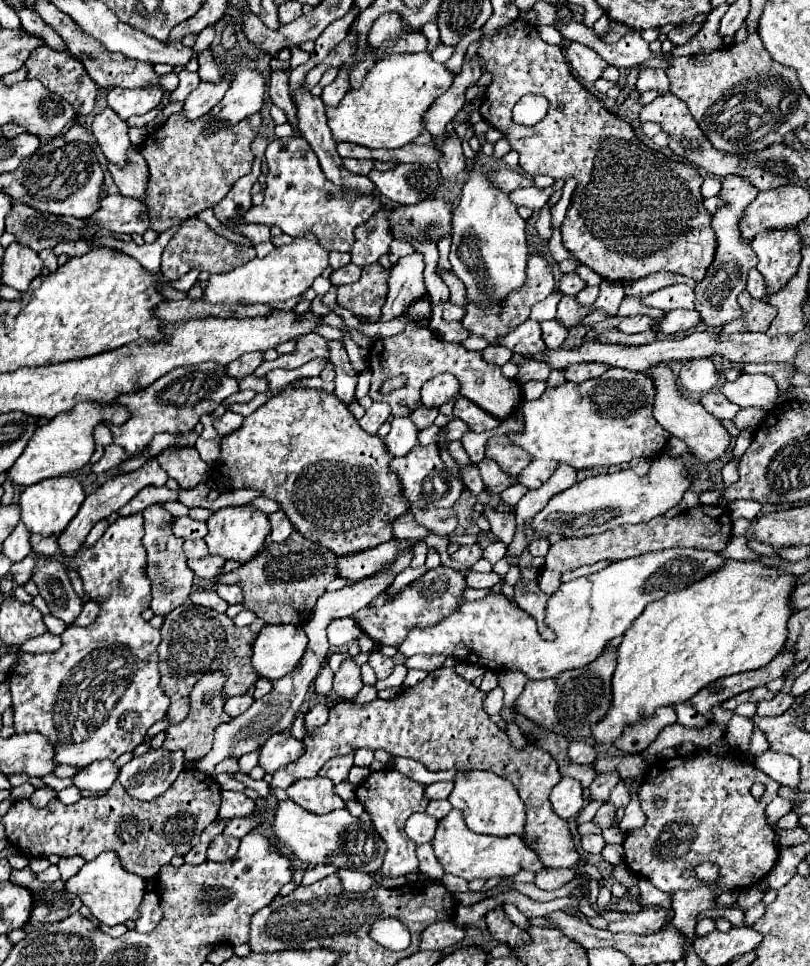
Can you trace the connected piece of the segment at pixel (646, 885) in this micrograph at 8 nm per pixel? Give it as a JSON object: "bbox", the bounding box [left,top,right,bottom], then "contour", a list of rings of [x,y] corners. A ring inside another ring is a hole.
{"bbox":[638,877,674,927],"contour":[[[640,877],[638,887],[640,887],[640,901],[646,901],[648,905],[660,905],[666,908],[669,919],[664,927],[668,927],[674,917],[670,895],[668,895],[668,893],[664,893],[664,891],[660,891],[660,889],[656,889],[656,887],[652,885],[652,881],[650,881],[650,879],[646,879],[646,877]]]}

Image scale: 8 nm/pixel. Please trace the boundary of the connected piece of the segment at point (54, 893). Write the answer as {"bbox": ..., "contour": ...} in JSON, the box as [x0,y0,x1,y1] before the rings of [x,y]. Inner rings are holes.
{"bbox":[10,867,82,925],"contour":[[[30,867],[12,871],[10,881],[32,893],[34,905],[32,905],[32,919],[28,919],[28,925],[62,921],[72,913],[76,913],[82,905],[82,901],[76,895],[66,891],[62,881],[42,883],[36,879],[36,873]]]}

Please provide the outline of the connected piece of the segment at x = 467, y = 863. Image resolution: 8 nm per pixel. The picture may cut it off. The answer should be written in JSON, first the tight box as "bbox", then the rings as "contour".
{"bbox":[432,809,544,881],"contour":[[[452,809],[448,817],[438,821],[436,835],[432,839],[432,849],[436,853],[438,863],[444,867],[444,873],[458,875],[466,881],[474,879],[492,879],[492,877],[514,877],[520,869],[534,869],[540,871],[544,865],[540,857],[528,849],[518,837],[492,837],[480,835],[466,827],[464,817],[460,811]]]}

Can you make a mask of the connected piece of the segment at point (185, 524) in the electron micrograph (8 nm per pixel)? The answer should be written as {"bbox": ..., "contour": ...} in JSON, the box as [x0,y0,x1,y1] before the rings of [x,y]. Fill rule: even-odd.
{"bbox":[172,517,206,539],"contour":[[[174,517],[172,533],[182,539],[204,539],[206,537],[206,523],[192,521],[190,517]]]}

